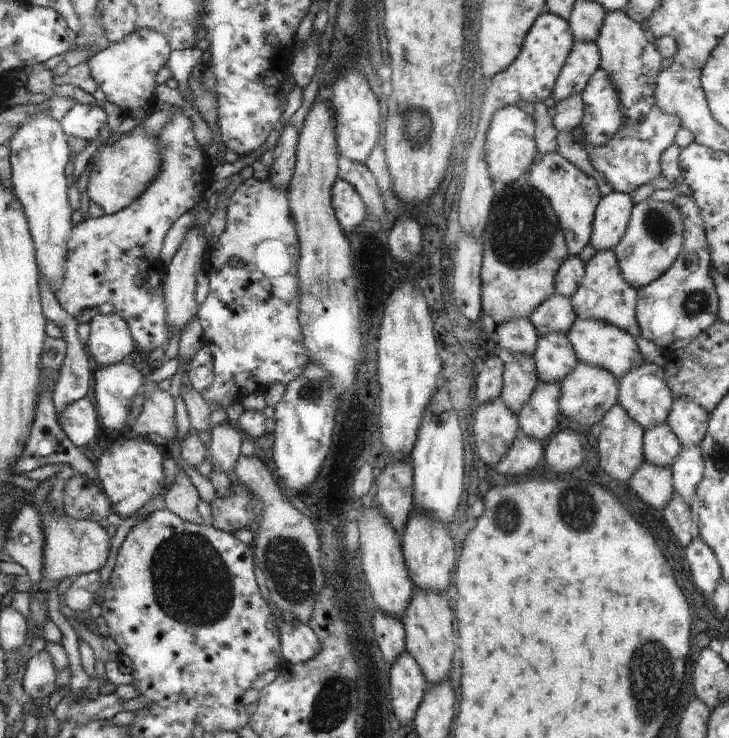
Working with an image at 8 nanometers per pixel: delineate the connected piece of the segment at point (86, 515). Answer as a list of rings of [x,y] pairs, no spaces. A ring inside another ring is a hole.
[[[74,474],[63,488],[63,510],[73,519],[100,522],[112,513],[111,502],[99,483]]]

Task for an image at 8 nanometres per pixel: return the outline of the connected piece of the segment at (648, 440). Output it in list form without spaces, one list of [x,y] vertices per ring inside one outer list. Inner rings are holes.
[[[667,423],[643,431],[643,460],[648,464],[671,469],[681,447]]]

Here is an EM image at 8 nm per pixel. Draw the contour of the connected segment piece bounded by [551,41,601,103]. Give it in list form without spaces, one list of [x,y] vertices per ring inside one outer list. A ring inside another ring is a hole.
[[[575,42],[556,79],[552,100],[561,103],[570,95],[577,95],[586,88],[592,75],[599,69],[600,53],[596,43]]]

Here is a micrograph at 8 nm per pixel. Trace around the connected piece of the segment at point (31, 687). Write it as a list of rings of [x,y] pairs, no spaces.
[[[44,649],[34,654],[26,663],[22,686],[31,696],[34,708],[42,697],[56,690],[56,674],[51,656]]]

